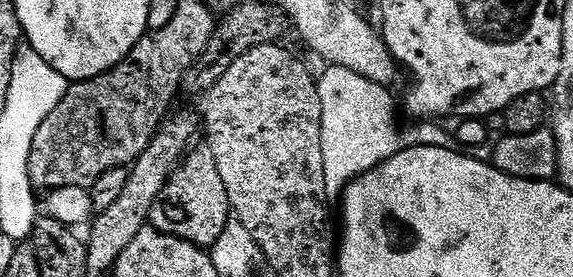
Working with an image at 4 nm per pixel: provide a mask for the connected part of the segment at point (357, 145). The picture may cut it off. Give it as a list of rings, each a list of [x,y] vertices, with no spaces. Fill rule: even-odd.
[[[328,66],[324,73],[319,73],[318,102],[322,102],[322,174],[326,174],[326,194],[329,201],[336,202],[343,197],[349,184],[357,176],[365,176],[382,162],[394,158],[407,148],[418,146],[438,146],[439,148],[456,148],[455,135],[444,128],[439,128],[436,122],[412,122],[409,128],[399,128],[396,125],[396,108],[392,105],[392,96],[385,85],[364,78],[353,70]]]

